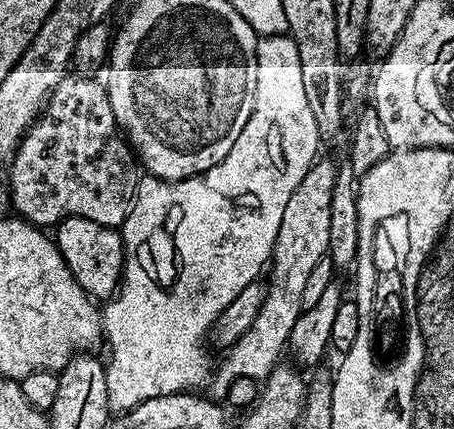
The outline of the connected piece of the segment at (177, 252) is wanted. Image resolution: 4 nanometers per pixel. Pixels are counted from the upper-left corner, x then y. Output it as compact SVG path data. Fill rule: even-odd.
M290 34L269 35L260 38L255 44L257 53L257 93L253 101L253 113L249 121L245 121L245 129L233 141L233 149L225 153L225 157L213 169L202 171L199 175L190 175L187 179L157 179L154 175L144 174L139 180L139 188L135 194L135 203L131 212L123 222L123 282L119 285L117 294L106 300L101 311L103 321L103 337L106 346L111 346L111 356L105 359L107 372L107 392L112 412L122 413L141 405L141 401L149 401L149 397L162 395L178 395L199 389L208 382L213 371L213 362L203 348L203 338L208 338L209 332L218 321L218 317L234 298L251 282L258 280L264 274L271 258L271 250L277 241L277 229L281 229L281 217L285 213L285 205L289 201L293 189L301 185L305 173L311 168L320 154L321 140L317 133L317 121L313 121L313 113L309 109L309 100L305 97L305 84L301 82L301 57L297 57L297 45L291 40Z

